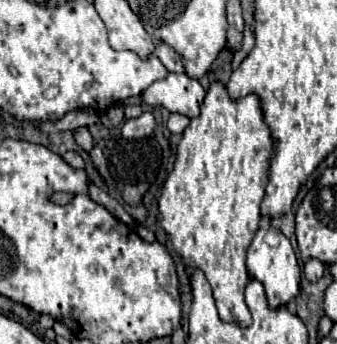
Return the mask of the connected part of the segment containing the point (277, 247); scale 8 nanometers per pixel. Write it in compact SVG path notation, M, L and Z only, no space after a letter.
M274 227L260 229L256 233L256 237L248 249L246 267L248 267L250 277L256 277L258 281L262 281L270 305L286 305L300 291L300 267L296 261L296 253L294 253L288 237L280 231L276 231Z

